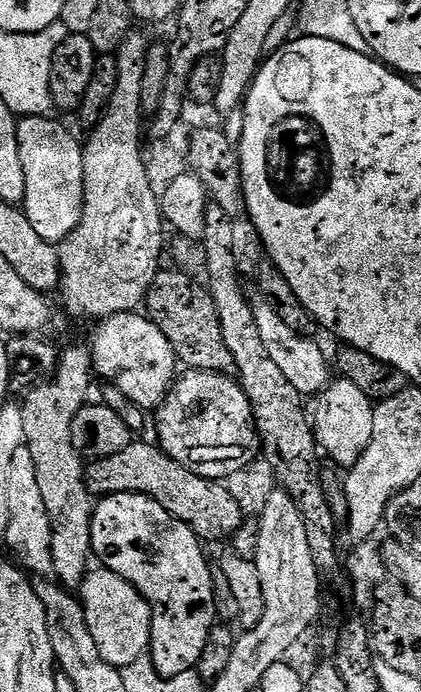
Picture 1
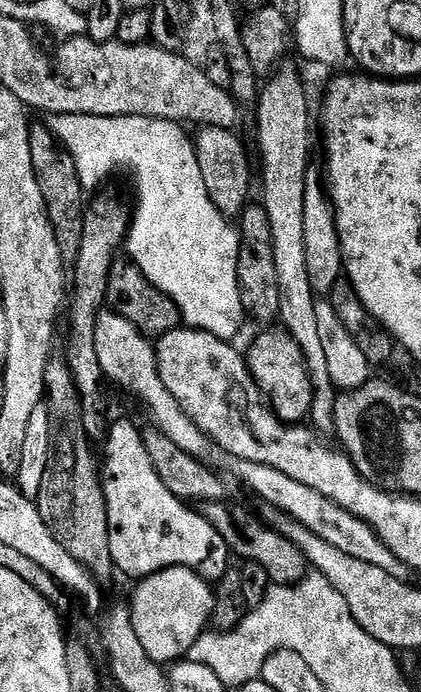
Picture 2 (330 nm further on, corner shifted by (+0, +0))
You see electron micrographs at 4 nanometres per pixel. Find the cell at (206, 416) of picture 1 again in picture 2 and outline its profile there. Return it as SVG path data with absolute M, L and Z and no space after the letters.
M268 326L265 332L260 332L252 340L248 352L246 348L246 359L248 361L248 373L254 378L254 382L260 387L261 393L269 408L275 412L277 419L286 424L299 425L309 419L312 410L312 379L308 373L308 367L304 361L302 350L298 342L283 326Z

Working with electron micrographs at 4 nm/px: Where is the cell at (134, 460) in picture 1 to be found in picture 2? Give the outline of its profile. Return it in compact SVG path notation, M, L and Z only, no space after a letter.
M215 500L200 504L198 511L201 516L222 534L222 542L226 542L229 553L233 557L240 556L241 561L258 562L266 570L269 581L276 586L296 586L305 576L309 575L310 565L302 550L282 534L276 533L271 525L260 516L251 516L244 508L235 508L224 500Z

